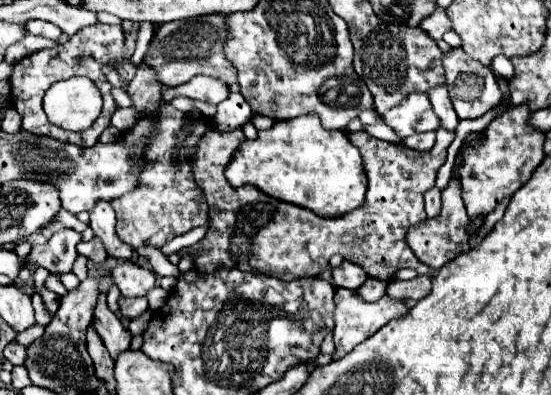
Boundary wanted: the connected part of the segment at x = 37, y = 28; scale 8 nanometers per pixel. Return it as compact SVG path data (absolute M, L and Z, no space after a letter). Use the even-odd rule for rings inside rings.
M28 20L26 32L34 34L34 36L44 36L44 38L50 38L50 40L58 40L58 36L62 34L62 30L56 24L46 22L46 20Z

